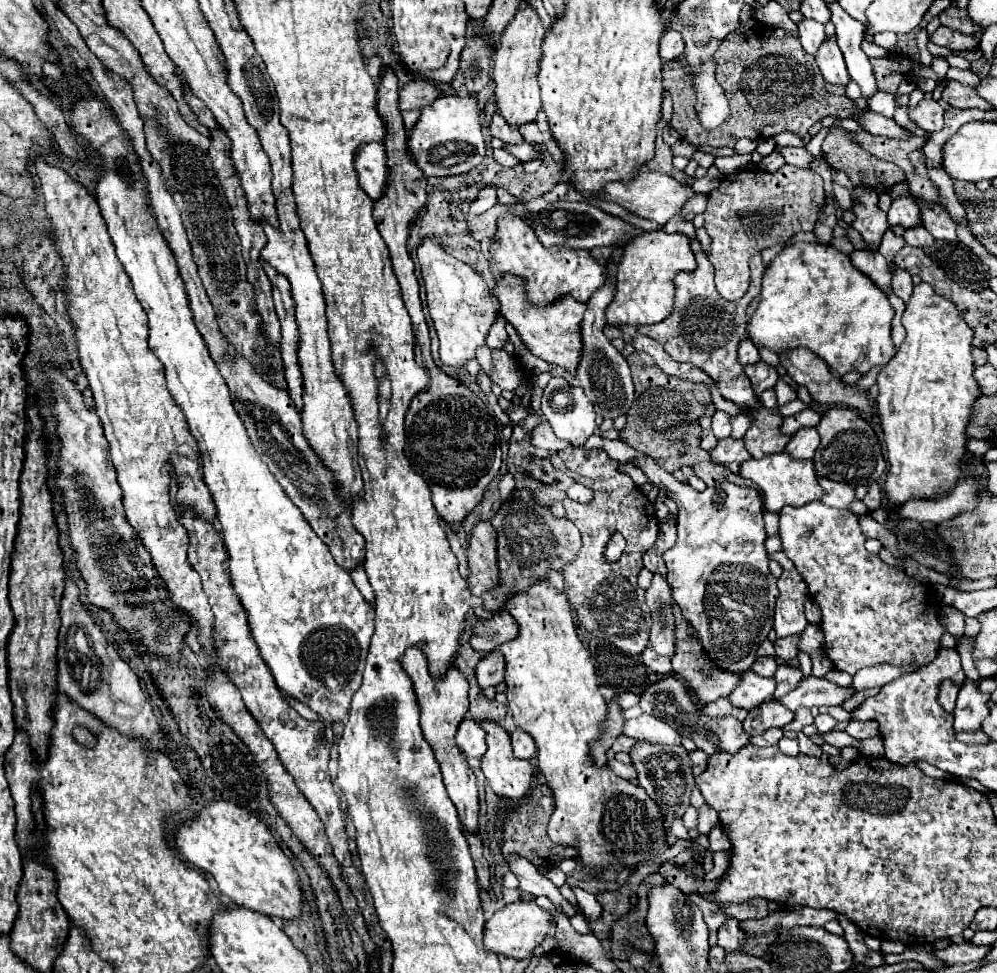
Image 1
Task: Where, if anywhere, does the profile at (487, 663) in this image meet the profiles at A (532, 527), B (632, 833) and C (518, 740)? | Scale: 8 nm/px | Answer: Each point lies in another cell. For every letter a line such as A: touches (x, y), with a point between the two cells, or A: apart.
A: apart
B: touches (505, 663)
C: apart

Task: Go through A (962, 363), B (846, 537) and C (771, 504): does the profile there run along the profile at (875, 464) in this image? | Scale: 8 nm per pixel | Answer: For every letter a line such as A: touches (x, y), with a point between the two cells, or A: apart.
A: touches (886, 463)
B: apart
C: touches (814, 467)

